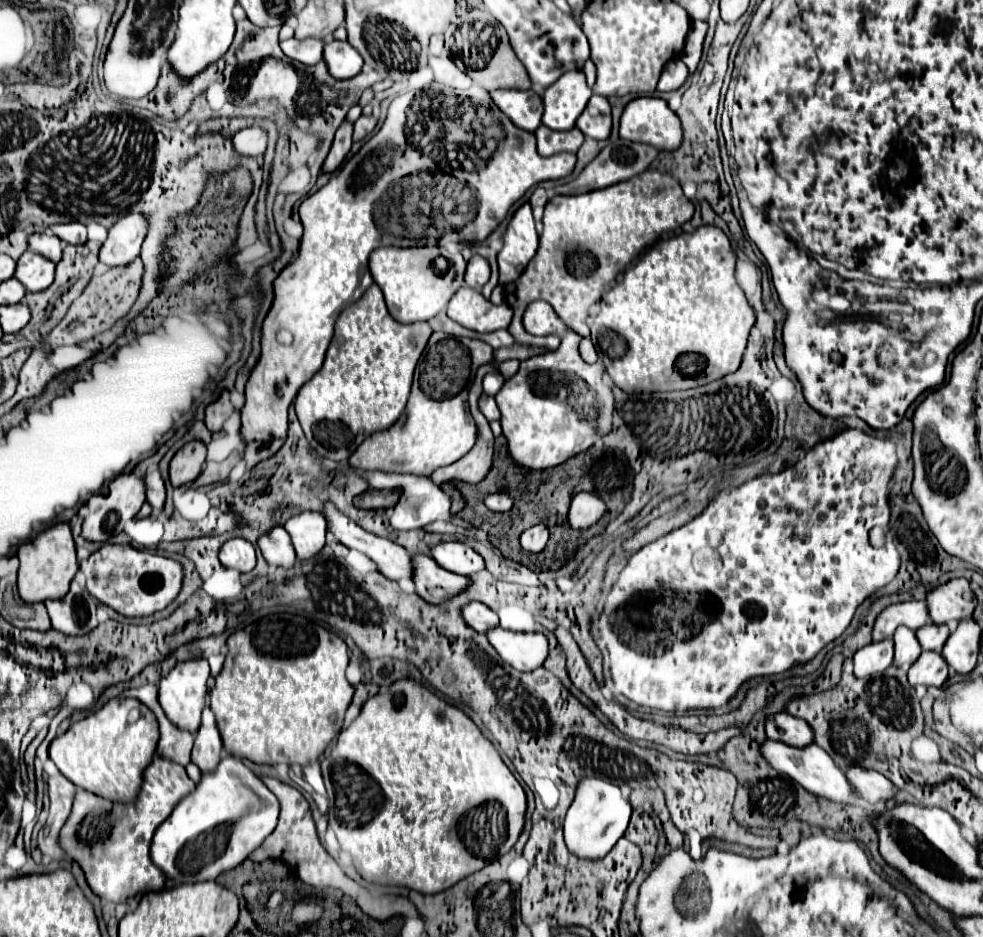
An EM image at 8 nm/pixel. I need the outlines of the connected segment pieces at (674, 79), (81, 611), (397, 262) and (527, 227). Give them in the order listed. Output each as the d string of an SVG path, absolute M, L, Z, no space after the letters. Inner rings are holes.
M671 59L665 65L665 71L661 73L657 89L659 91L675 91L675 89L679 89L685 83L687 77L689 77L687 65L681 59Z
M77 581L71 583L63 599L45 601L51 617L51 627L65 635L85 635L97 627L95 599Z
M379 247L369 257L369 269L375 283L381 287L387 309L391 317L399 323L415 323L415 321L429 321L437 313L447 309L449 299L455 295L459 287L463 287L463 273L465 273L465 259L459 251L449 253L441 247ZM445 257L449 267L447 271L439 271L435 267L435 259Z
M525 203L513 213L503 235L503 249L497 255L501 285L515 281L523 273L523 269L537 251L537 243L539 237L531 215L531 205Z

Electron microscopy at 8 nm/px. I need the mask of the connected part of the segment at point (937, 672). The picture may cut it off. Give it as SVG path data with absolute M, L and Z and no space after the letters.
M923 651L909 669L909 683L941 687L947 681L947 663L935 651Z

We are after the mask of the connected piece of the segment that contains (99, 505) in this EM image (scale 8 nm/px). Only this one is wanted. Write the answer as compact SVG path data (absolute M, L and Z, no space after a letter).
M133 471L127 475L117 475L103 491L95 493L87 501L89 515L83 521L83 537L89 541L105 543L109 537L123 531L123 525L137 515L137 511L141 509L143 503L145 503L145 481L143 481L143 477L137 477Z

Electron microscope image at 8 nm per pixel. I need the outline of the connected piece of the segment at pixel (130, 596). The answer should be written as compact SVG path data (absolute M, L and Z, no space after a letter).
M109 543L103 545L87 561L81 563L81 571L87 581L87 591L123 617L147 617L157 611L163 611L167 605L175 601L183 585L183 565L179 561L163 557L163 555L155 555L143 549L135 549L131 545L109 545Z

